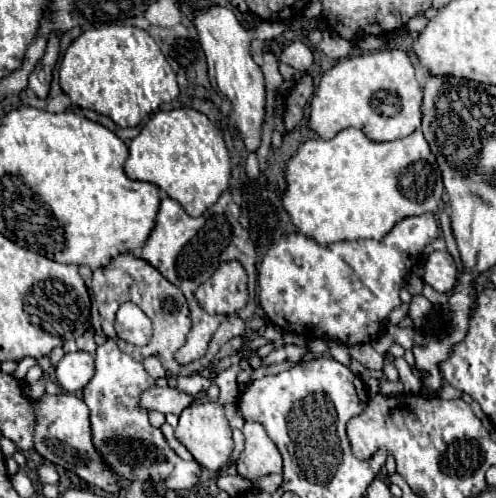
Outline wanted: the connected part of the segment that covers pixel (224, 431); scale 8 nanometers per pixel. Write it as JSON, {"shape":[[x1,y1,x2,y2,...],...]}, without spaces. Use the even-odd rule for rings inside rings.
{"shape":[[199,400,181,412,179,424,175,428,175,438,193,454,193,458,203,468,207,468,211,472,221,470,229,462,229,456,233,450,231,426,225,418,223,406,219,402,211,402,211,400]]}

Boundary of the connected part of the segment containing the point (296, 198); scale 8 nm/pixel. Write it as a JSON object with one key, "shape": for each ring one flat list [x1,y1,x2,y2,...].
{"shape":[[347,128,331,140,307,140,287,162,287,192,283,196,283,206,301,234,311,236,325,246,339,240,379,240,403,218,437,212,441,208,443,192,439,166,421,130,393,142,371,142,363,130]]}

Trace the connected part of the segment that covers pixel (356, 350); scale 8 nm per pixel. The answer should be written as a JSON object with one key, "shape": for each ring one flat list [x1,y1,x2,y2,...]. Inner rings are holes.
{"shape":[[359,344,359,346,349,346,349,354,359,360,363,366,373,368,373,370,381,370,383,368,383,354,375,352,373,346,369,344]]}

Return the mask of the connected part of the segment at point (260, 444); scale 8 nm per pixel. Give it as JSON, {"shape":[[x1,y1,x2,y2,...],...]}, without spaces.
{"shape":[[245,422,245,450,237,460,237,474,257,482,267,474,281,474,281,454,265,428,257,422]]}

